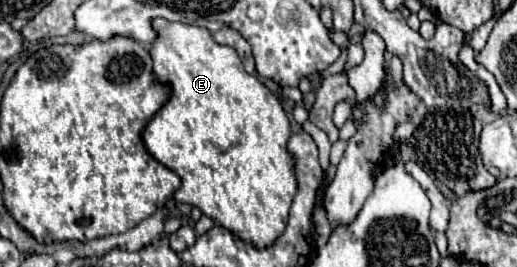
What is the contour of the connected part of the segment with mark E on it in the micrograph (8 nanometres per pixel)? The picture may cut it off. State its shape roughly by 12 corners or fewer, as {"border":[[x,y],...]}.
{"border":[[156,20],[142,134],[254,248],[298,192],[280,100],[208,30]]}

